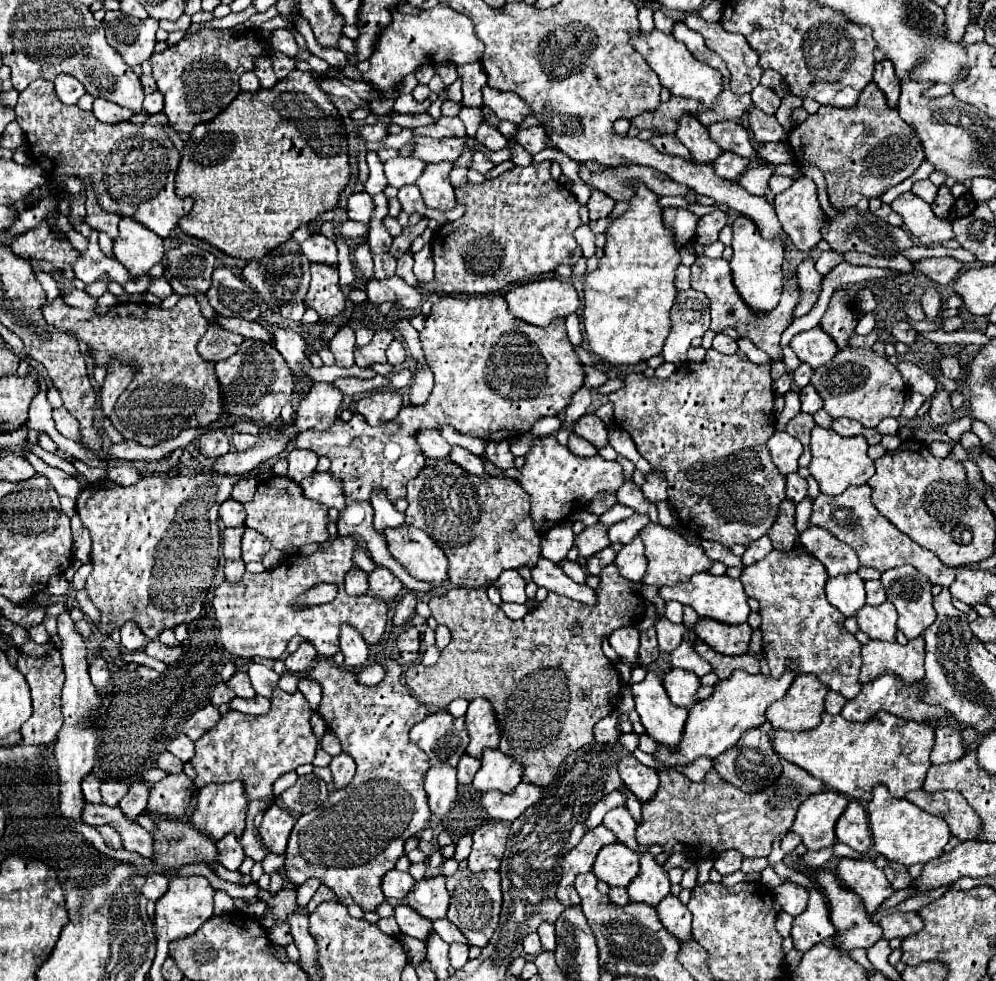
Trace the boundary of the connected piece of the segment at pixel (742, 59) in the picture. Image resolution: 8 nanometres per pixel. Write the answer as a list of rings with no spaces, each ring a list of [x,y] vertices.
[[[699,12],[689,14],[683,20],[691,30],[705,38],[705,44],[717,52],[731,72],[731,90],[735,94],[749,94],[761,80],[763,70],[757,62],[757,52],[749,48],[741,34],[727,32],[719,22],[711,24],[699,16]]]

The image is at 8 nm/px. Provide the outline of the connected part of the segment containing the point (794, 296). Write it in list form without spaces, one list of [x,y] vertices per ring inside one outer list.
[[[705,256],[697,258],[695,264],[691,266],[691,288],[703,292],[709,298],[709,302],[711,302],[711,330],[713,332],[721,332],[723,328],[731,326],[731,328],[735,328],[739,332],[739,338],[749,338],[757,348],[767,352],[773,362],[783,360],[781,344],[779,344],[781,334],[793,322],[793,310],[795,310],[795,306],[799,302],[799,294],[801,294],[795,276],[785,280],[785,290],[781,294],[781,302],[769,314],[755,314],[753,310],[749,310],[749,306],[743,304],[741,296],[737,294],[737,290],[733,286],[729,262],[723,260],[723,258],[717,258],[717,260],[705,258]]]

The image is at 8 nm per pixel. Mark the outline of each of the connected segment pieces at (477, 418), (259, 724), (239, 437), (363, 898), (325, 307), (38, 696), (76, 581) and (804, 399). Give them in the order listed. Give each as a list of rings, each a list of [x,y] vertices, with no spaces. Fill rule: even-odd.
[[[441,296],[441,300],[433,304],[419,336],[425,362],[435,376],[433,392],[425,404],[405,406],[395,420],[375,428],[371,428],[359,414],[353,414],[349,422],[337,420],[325,432],[305,430],[295,438],[295,448],[313,450],[317,456],[327,456],[331,460],[329,472],[341,480],[345,496],[353,500],[369,500],[371,492],[377,488],[387,490],[391,502],[405,496],[407,482],[425,468],[425,456],[415,440],[415,434],[421,430],[439,430],[451,424],[461,434],[473,434],[487,442],[495,440],[497,434],[505,434],[505,438],[523,436],[539,418],[561,414],[571,402],[571,396],[583,386],[585,370],[571,342],[567,340],[565,318],[557,318],[557,322],[551,322],[547,328],[525,326],[523,322],[509,318],[509,310],[501,296]]]
[[[281,688],[273,690],[273,698],[271,698],[271,710],[269,714],[263,716],[247,716],[241,712],[227,712],[223,714],[223,726],[217,726],[213,730],[213,734],[205,734],[205,738],[201,738],[197,742],[197,752],[191,758],[191,766],[195,768],[195,786],[201,788],[209,782],[233,782],[233,780],[243,780],[245,782],[245,792],[247,798],[273,798],[273,782],[281,776],[287,774],[291,770],[295,770],[299,764],[309,764],[315,758],[315,750],[317,750],[317,736],[311,728],[311,708],[305,700],[305,696],[301,692],[283,692]]]
[[[233,434],[233,446],[237,450],[247,450],[249,446],[253,446],[257,442],[257,436],[251,436],[251,434]]]
[[[387,658],[383,664],[387,676],[377,686],[361,686],[355,680],[353,670],[345,670],[333,664],[333,660],[319,660],[309,678],[317,680],[323,688],[323,700],[319,704],[317,714],[323,716],[327,728],[333,730],[341,738],[343,752],[351,754],[357,762],[355,780],[351,780],[345,788],[333,790],[327,800],[311,810],[309,814],[301,814],[291,830],[291,838],[287,844],[287,860],[285,874],[293,886],[301,886],[309,878],[321,880],[327,888],[331,888],[343,906],[359,904],[365,912],[375,912],[379,904],[385,902],[381,892],[383,876],[395,868],[397,860],[405,854],[403,844],[407,838],[419,834],[429,826],[429,804],[427,794],[423,790],[425,770],[429,770],[427,754],[409,740],[411,728],[429,716],[429,708],[421,704],[401,682],[401,666],[395,658]]]
[[[311,264],[311,284],[305,296],[305,306],[313,308],[319,316],[337,316],[345,308],[345,294],[339,286],[339,274],[335,266]]]
[[[25,640],[23,646],[19,648],[17,668],[27,678],[27,684],[31,688],[31,698],[33,698],[33,714],[21,728],[23,742],[25,744],[49,744],[57,738],[57,732],[61,730],[61,724],[63,724],[61,690],[63,690],[65,674],[63,674],[61,652],[51,642],[45,642],[39,646],[33,640]]]
[[[87,562],[87,564],[83,564],[83,566],[75,572],[75,578],[73,578],[73,586],[75,586],[75,590],[85,588],[85,580],[87,580],[87,576],[91,574],[91,570],[93,570],[93,566],[91,566],[91,562]]]
[[[807,384],[805,388],[801,388],[799,396],[801,396],[801,412],[815,414],[817,410],[823,408],[823,400],[821,400],[821,396],[817,394],[817,390],[813,388],[813,384]]]

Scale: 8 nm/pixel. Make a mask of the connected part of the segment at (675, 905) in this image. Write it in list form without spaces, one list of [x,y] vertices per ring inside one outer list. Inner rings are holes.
[[[667,896],[661,900],[661,904],[657,906],[657,914],[661,924],[677,938],[681,940],[689,940],[691,938],[691,914],[687,910],[687,906],[683,906],[679,902],[677,896]]]

